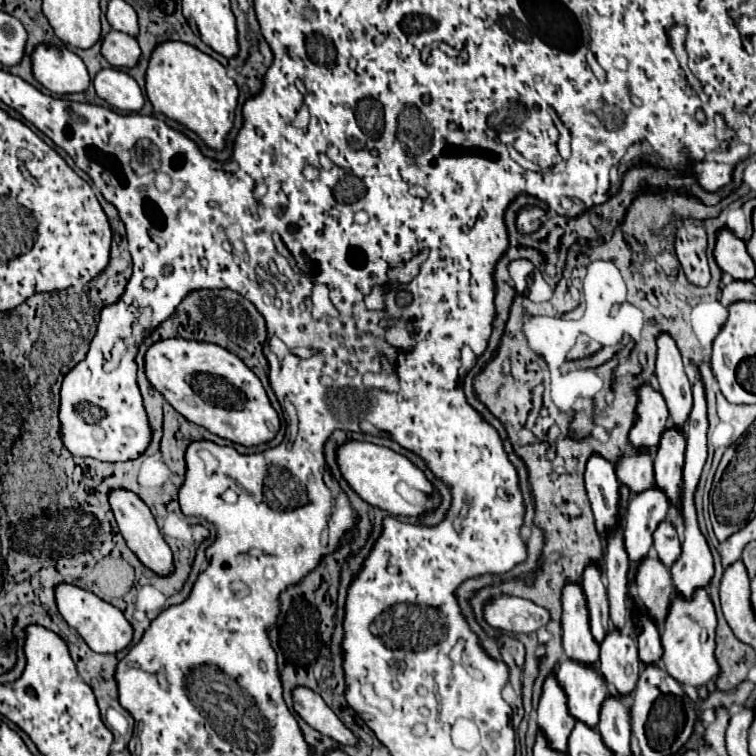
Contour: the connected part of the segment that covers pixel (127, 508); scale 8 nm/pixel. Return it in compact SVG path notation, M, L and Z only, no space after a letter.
M112 489L112 491L108 493L108 503L110 503L112 513L114 513L114 517L116 517L116 523L118 523L118 527L120 527L120 533L124 535L128 547L136 553L136 557L138 557L148 569L152 569L152 571L156 571L156 573L160 573L160 575L170 573L170 571L172 571L172 551L170 551L170 547L166 545L166 541L164 541L164 537L162 537L162 533L160 533L160 529L158 529L158 525L156 525L154 515L150 513L148 505L146 505L136 493L132 493L132 491L128 491L128 489Z

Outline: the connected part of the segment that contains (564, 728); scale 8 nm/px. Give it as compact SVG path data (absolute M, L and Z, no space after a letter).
M550 671L542 685L540 705L538 705L538 725L548 737L550 745L558 751L566 751L568 735L574 727L574 717L566 707L566 693L556 679L556 671Z

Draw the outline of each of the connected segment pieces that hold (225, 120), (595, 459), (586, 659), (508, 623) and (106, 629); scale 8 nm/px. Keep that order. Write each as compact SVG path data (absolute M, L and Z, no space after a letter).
M184 41L158 43L152 49L152 55L150 55L150 61L148 61L148 69L146 69L146 95L148 95L148 99L150 99L150 103L152 103L156 113L162 113L168 119L174 119L174 121L186 125L208 147L212 147L212 149L222 149L224 147L224 139L226 139L228 131L232 129L234 111L236 111L236 105L238 105L238 87L226 75L224 65L218 63L214 57L202 53L200 49L196 49L194 45L184 43Z
M592 453L586 463L586 491L592 503L596 527L606 533L606 527L620 525L618 519L618 479L614 465L598 453Z
M566 583L562 589L562 643L568 659L596 667L600 645L594 641L590 633L590 613L580 583Z
M510 595L490 597L484 605L484 621L506 633L534 633L550 619L548 611L536 603Z
M58 583L54 587L54 599L56 599L56 607L58 607L60 615L64 617L64 621L82 635L82 639L88 643L88 647L92 651L96 651L96 653L116 653L130 643L132 627L126 621L126 617L122 615L122 611L112 607L110 603L102 601L94 593L84 591L76 585L70 585L70 583Z

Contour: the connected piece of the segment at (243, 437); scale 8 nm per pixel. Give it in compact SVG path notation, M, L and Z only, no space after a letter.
M160 339L146 349L144 373L180 415L232 443L260 445L270 441L280 427L278 413L272 409L260 379L234 353L216 343Z

